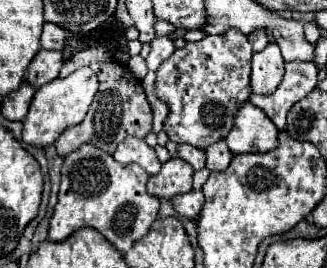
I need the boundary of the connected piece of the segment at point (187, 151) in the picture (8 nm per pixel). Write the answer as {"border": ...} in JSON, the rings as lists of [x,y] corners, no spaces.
{"border":[[[168,141],[168,143],[166,143],[166,149],[170,151],[170,157],[178,157],[178,159],[188,161],[196,171],[202,169],[204,163],[206,163],[206,155],[204,155],[204,151],[192,147],[192,145],[182,145],[182,143]]]}

